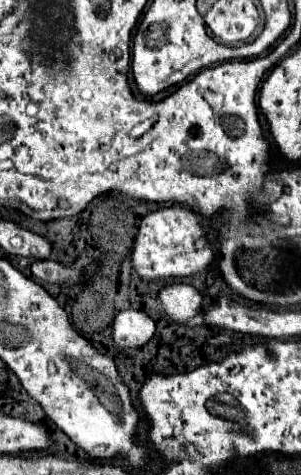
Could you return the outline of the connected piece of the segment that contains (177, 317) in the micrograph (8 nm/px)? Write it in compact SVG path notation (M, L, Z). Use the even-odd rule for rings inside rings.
M173 283L161 289L159 293L161 305L167 313L167 317L175 323L187 323L191 321L203 305L203 297L201 293L185 283Z

